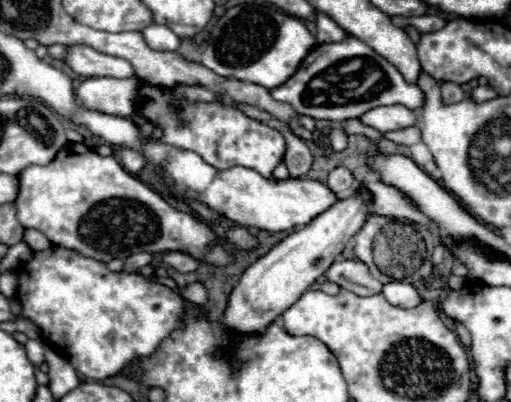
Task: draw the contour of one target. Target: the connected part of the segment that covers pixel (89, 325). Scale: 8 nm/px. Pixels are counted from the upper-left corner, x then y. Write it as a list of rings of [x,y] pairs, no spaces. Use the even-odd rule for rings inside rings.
[[[58,246],[36,252],[34,258],[18,270],[18,278],[22,316],[30,318],[42,330],[42,336],[50,340],[52,346],[56,346],[60,352],[64,348],[70,364],[80,374],[92,380],[104,380],[108,376],[114,376],[138,356],[148,356],[150,352],[154,352],[162,338],[166,338],[178,326],[178,320],[184,312],[184,300],[170,288],[150,282],[140,274],[110,272],[106,264],[90,260],[86,256],[78,256],[78,252],[70,252]]]

